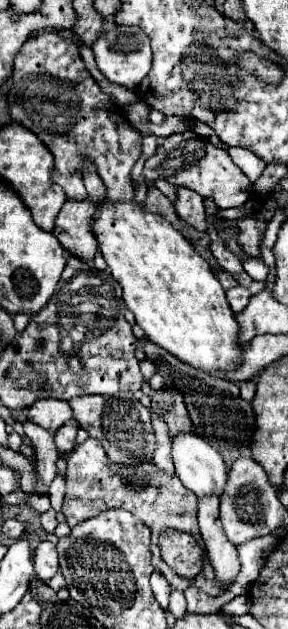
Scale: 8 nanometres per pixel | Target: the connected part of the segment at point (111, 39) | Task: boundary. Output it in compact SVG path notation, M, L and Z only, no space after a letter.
M116 26L114 30L102 34L92 46L92 50L100 72L110 82L120 84L128 90L134 90L142 82L142 78L150 72L152 66L152 50L150 50L148 34L144 34L144 30L140 30L138 26Z

